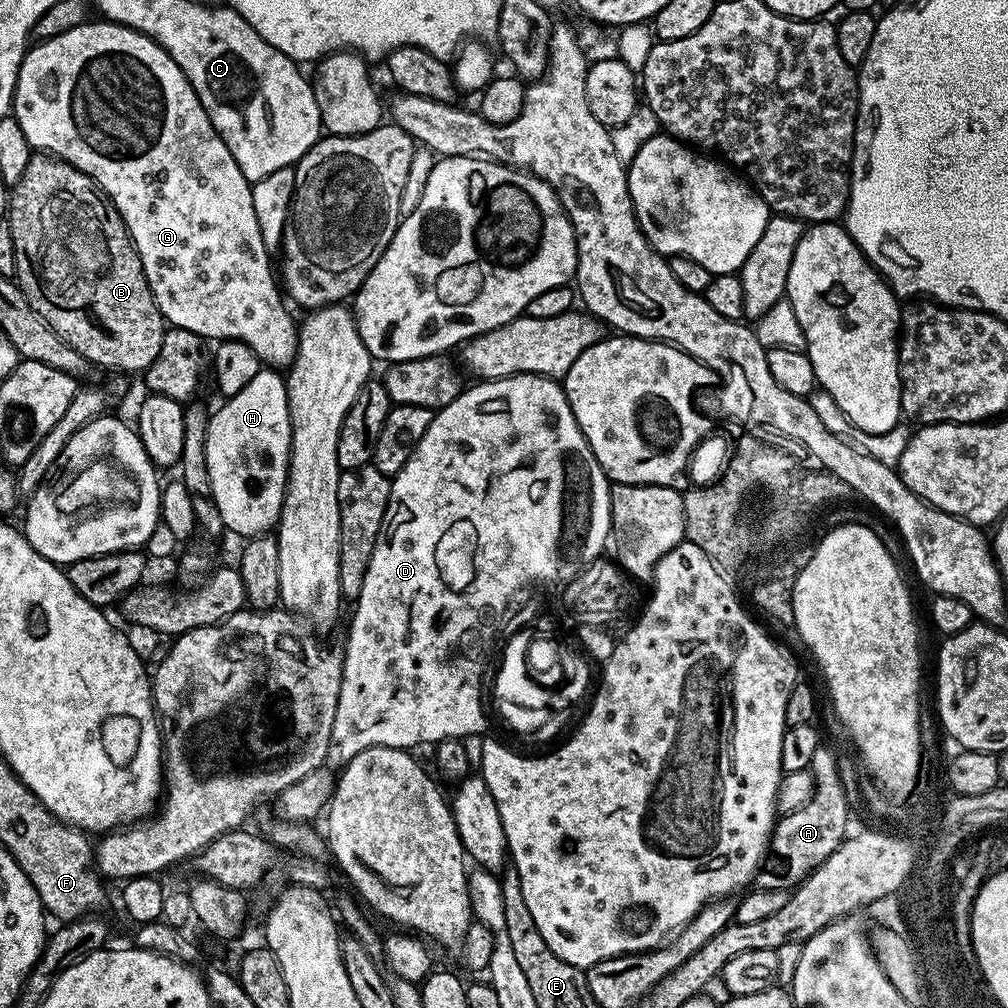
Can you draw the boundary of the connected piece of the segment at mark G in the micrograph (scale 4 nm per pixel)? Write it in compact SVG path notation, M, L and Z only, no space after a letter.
M96 19L74 26L74 30L66 30L66 34L58 34L29 47L18 70L11 115L15 116L18 126L22 126L22 134L26 134L26 142L33 150L57 156L59 160L65 160L70 166L82 170L82 174L89 176L112 199L112 205L118 210L142 258L142 270L154 294L154 302L158 302L158 310L171 327L190 330L201 338L209 341L212 339L212 342L241 340L243 344L250 346L250 350L254 350L261 365L271 366L276 370L287 369L296 359L298 324L297 321L292 321L292 316L288 313L289 305L278 287L277 273L276 276L272 273L272 264L268 261L270 250L262 242L262 230L258 230L258 218L254 218L252 184L242 174L240 164L234 162L226 142L214 130L202 102L196 97L191 82L182 74L176 60L170 58L170 54L162 50L160 44L155 44L151 36L144 36L134 28L114 24L111 20Z

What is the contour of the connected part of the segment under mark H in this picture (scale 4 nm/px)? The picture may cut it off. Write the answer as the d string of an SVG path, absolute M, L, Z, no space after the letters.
M257 370L254 378L238 390L238 394L227 397L217 412L213 411L208 418L208 433L206 434L206 470L210 470L210 486L214 490L214 502L218 506L218 514L222 514L222 522L229 533L237 532L243 538L251 538L268 534L277 527L280 511L284 505L284 490L288 487L288 458L292 455L292 423L288 413L288 385L285 377L276 370Z

